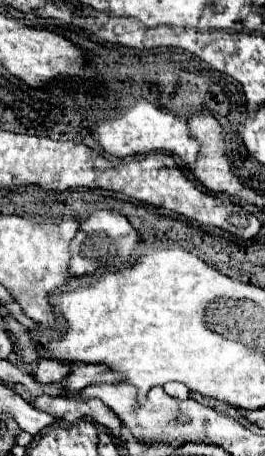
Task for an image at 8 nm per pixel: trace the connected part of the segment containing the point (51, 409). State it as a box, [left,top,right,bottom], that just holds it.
[17,387,123,437]

